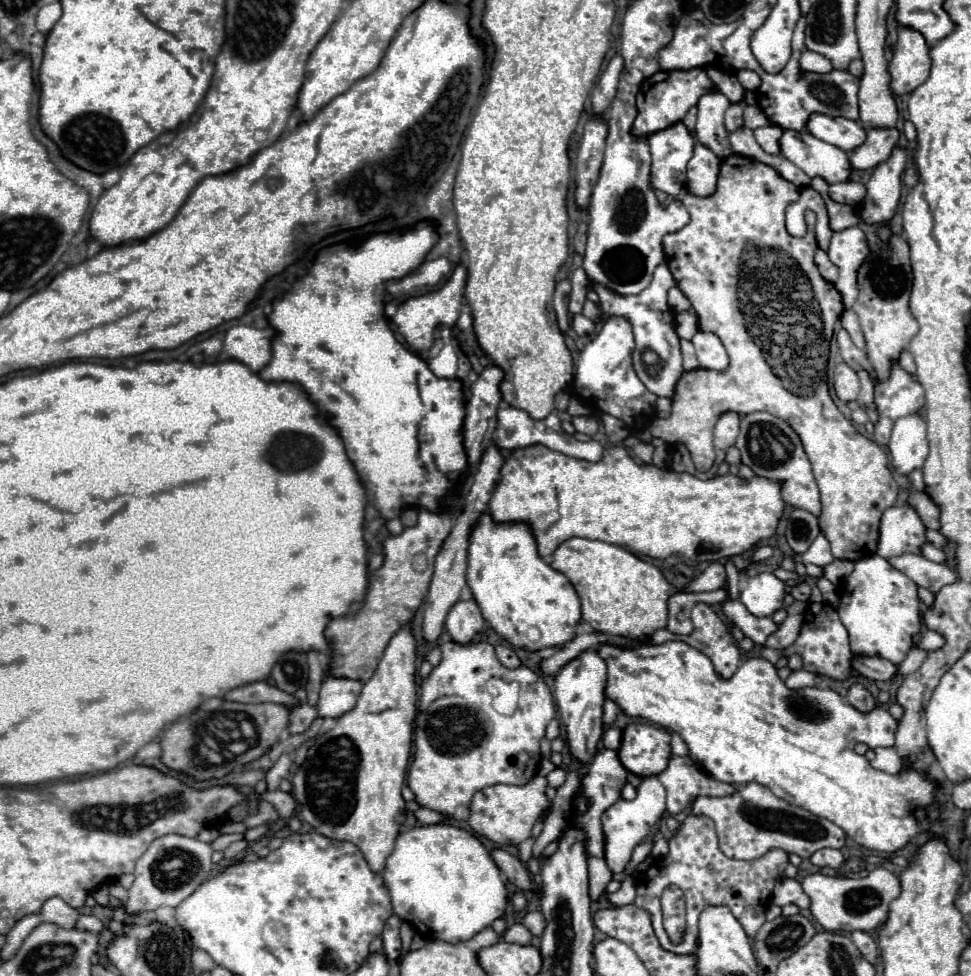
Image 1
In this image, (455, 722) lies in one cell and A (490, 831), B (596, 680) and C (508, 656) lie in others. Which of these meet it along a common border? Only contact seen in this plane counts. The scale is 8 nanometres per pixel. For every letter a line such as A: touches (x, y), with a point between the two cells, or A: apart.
A: touches (495, 784)
B: touches (554, 702)
C: touches (502, 663)

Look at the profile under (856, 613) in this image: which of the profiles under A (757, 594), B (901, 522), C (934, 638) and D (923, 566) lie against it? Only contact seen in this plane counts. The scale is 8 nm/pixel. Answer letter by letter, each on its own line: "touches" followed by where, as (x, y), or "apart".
A: apart
B: touches (881, 556)
C: touches (915, 636)
D: touches (901, 572)

